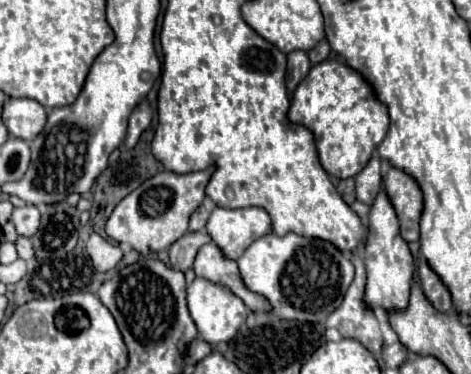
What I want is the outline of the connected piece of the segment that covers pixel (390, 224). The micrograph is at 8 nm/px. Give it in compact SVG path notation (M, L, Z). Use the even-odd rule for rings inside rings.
M379 192L379 196L375 198L371 206L369 234L367 234L367 244L363 248L363 258L367 266L367 284L365 284L365 294L363 294L365 306L383 308L387 314L403 310L409 304L411 282L413 282L413 274L417 266L415 266L415 260L407 242L399 236L397 216L385 192Z

